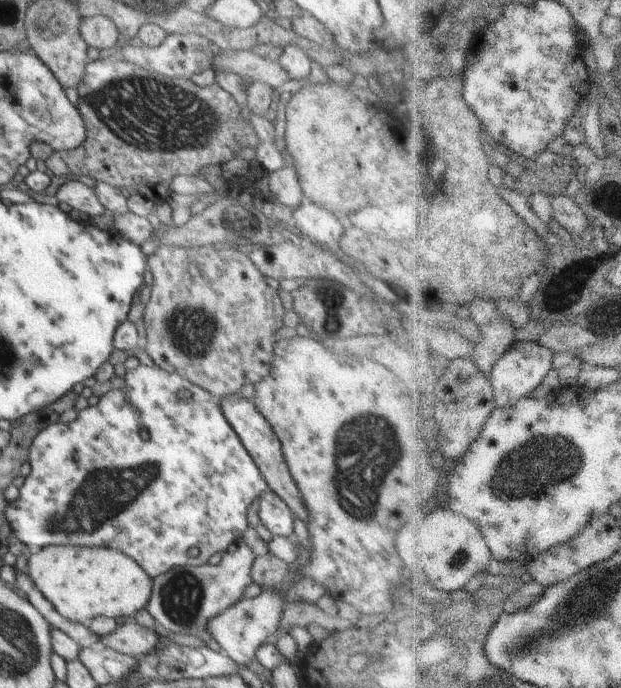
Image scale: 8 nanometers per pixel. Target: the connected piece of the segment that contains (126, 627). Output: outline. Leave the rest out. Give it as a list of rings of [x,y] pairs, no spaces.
[[[129,619],[123,625],[116,627],[114,632],[100,637],[99,646],[129,657],[138,657],[154,649],[158,636],[155,631],[148,630],[135,620]]]

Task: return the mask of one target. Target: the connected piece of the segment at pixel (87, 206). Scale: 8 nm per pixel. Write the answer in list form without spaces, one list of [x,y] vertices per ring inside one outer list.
[[[76,178],[63,184],[57,190],[56,197],[58,198],[58,202],[64,202],[70,208],[79,210],[90,217],[100,216],[106,210],[100,204],[100,200],[96,198],[94,189],[88,187],[87,184],[79,182]]]

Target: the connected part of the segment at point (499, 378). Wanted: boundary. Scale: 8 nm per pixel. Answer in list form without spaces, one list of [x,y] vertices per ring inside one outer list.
[[[536,340],[532,342],[513,342],[496,362],[491,372],[491,381],[494,385],[497,406],[514,406],[520,400],[528,398],[534,390],[542,386],[546,376],[554,368],[554,358],[556,353]]]

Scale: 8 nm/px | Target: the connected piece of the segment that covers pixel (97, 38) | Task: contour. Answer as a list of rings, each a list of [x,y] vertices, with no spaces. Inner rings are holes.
[[[100,14],[85,17],[78,26],[78,32],[88,46],[98,50],[114,49],[116,51],[115,45],[118,42],[119,31],[110,18]]]

